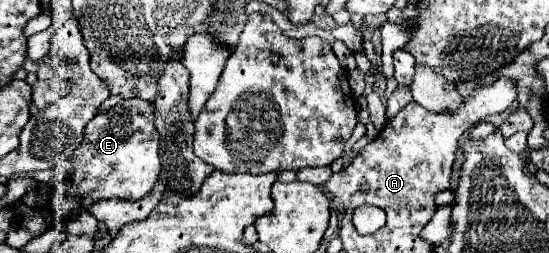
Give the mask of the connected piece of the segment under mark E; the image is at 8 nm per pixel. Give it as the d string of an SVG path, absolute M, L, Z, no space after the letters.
M140 97L124 99L112 111L96 115L88 121L84 139L74 155L60 163L60 171L62 173L52 179L52 195L30 189L20 201L16 201L20 223L24 223L34 235L44 233L52 223L74 213L74 195L78 199L78 211L88 211L98 199L122 197L136 201L150 193L160 175L160 135L154 127L154 103Z

